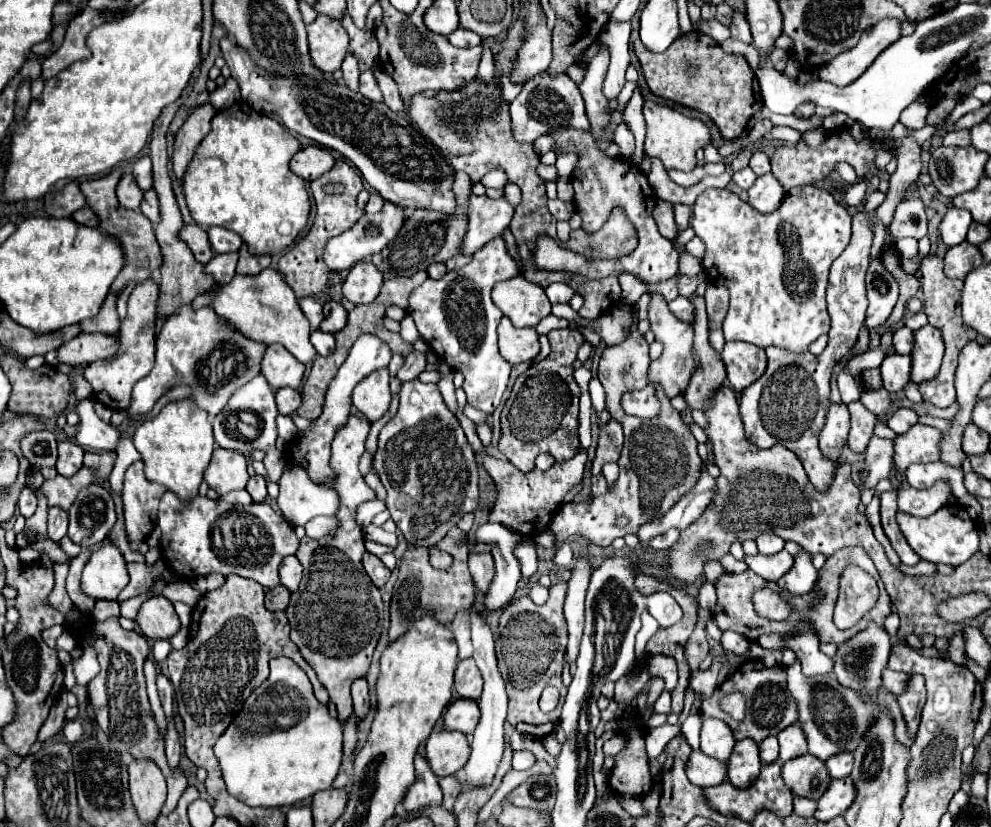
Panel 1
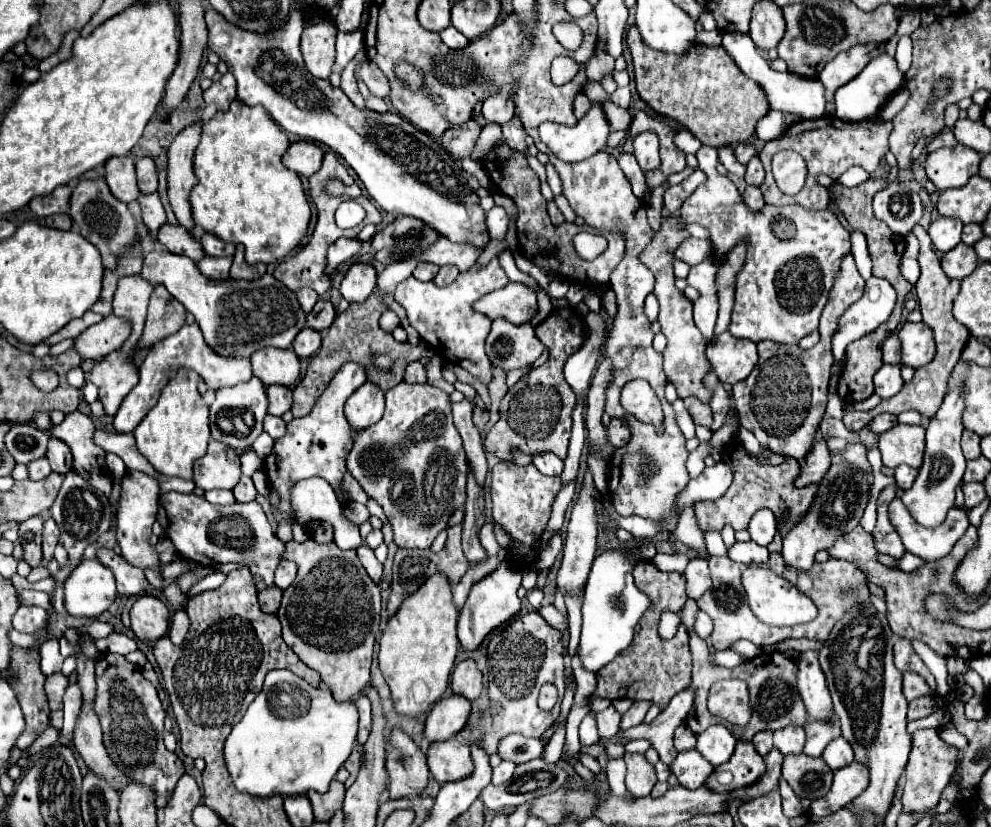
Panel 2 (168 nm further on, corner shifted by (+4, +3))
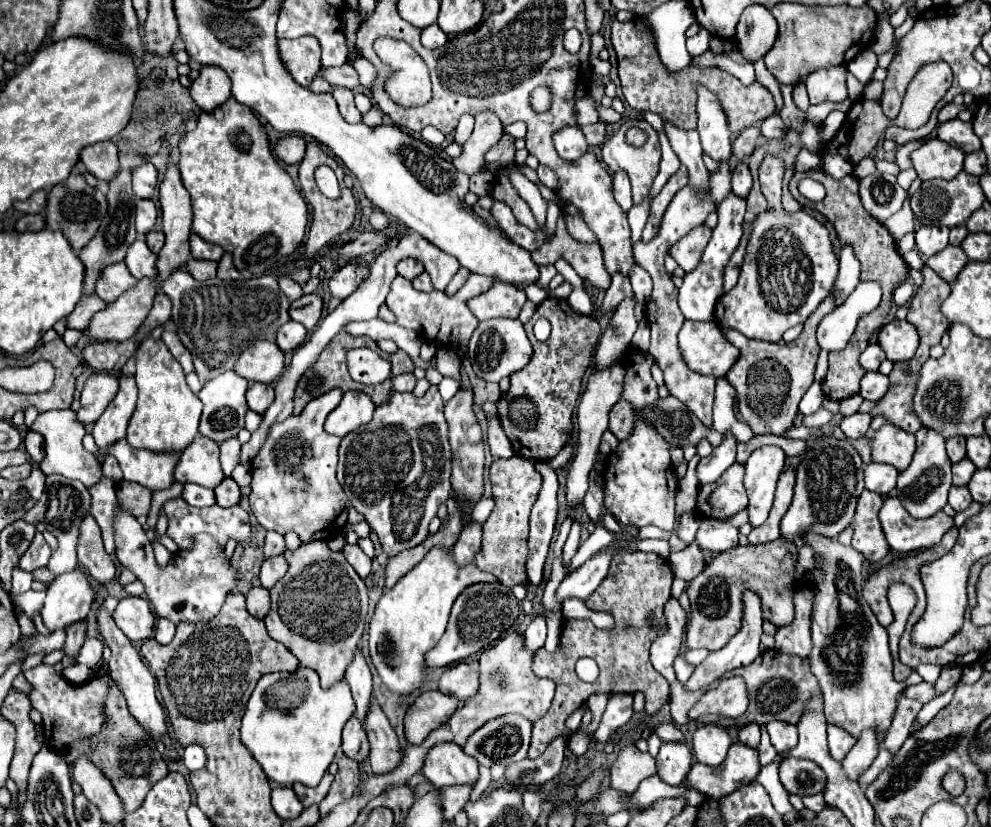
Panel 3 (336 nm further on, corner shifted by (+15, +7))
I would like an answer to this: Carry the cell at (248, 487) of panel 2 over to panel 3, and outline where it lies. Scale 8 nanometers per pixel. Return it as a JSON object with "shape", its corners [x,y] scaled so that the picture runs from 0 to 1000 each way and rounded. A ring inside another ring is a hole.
{"shape":[[[228,577],[216,591],[216,596],[218,596],[218,608],[222,613],[234,613],[234,611],[240,611],[240,606],[242,606],[242,589],[234,577]]]}

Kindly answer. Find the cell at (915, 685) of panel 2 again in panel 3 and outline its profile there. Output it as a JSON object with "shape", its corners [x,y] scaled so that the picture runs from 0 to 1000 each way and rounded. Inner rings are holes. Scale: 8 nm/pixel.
{"shape":[[[928,826],[928,828],[922,828],[922,831],[914,831],[910,840],[916,843],[916,845],[924,845],[928,850],[936,850],[942,843],[942,828]]]}

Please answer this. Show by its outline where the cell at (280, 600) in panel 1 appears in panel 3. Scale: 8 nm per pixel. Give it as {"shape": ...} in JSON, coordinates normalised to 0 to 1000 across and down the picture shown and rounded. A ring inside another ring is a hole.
{"shape":[[[254,710],[248,719],[248,732],[250,732],[252,744],[256,744],[260,748],[266,748],[272,739],[272,717],[270,717],[270,712]]]}

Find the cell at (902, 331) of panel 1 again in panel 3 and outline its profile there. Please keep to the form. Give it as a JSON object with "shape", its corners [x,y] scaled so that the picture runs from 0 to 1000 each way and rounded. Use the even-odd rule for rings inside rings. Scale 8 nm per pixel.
{"shape":[[[878,415],[878,417],[872,422],[872,427],[868,429],[868,441],[870,441],[874,449],[884,449],[892,434],[894,434],[892,422],[890,422],[886,415]]]}

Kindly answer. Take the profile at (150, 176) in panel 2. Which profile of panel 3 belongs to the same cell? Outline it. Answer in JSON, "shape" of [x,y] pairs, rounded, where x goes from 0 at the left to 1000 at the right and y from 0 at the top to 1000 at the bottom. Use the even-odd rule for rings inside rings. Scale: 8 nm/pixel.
{"shape":[[[143,197],[133,204],[133,229],[137,238],[141,241],[153,238],[157,229],[157,219],[159,219],[159,209],[153,197]]]}

